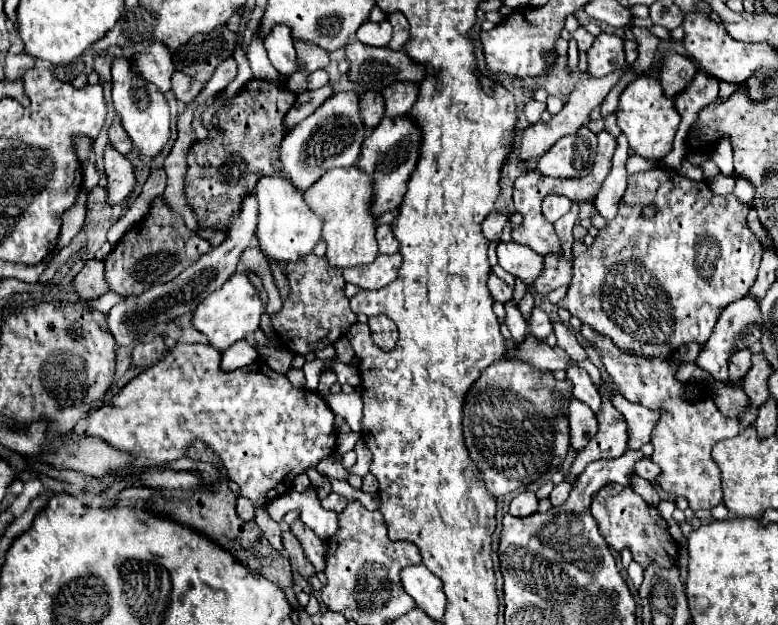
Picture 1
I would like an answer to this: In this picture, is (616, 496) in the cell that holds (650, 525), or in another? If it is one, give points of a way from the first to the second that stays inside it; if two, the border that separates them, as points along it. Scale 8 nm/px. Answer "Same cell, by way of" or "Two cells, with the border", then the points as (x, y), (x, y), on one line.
Same cell, by way of (638, 502)

